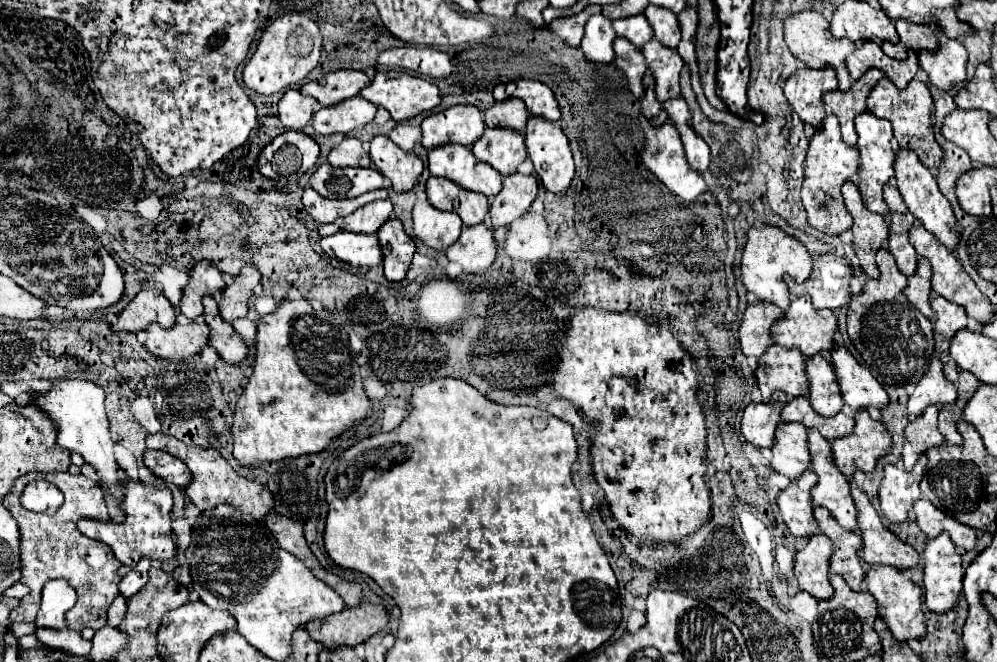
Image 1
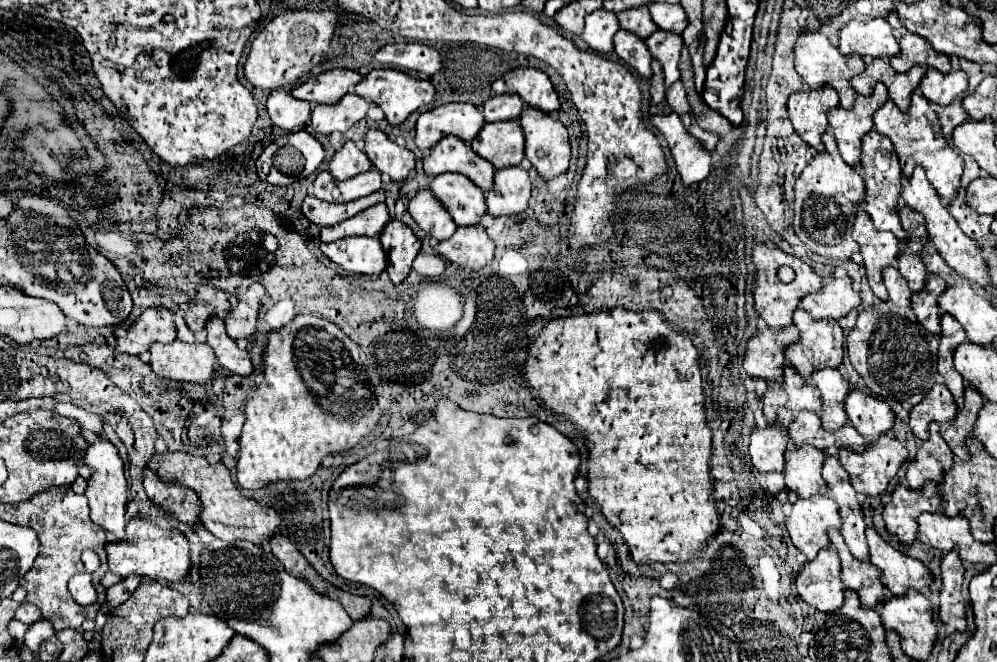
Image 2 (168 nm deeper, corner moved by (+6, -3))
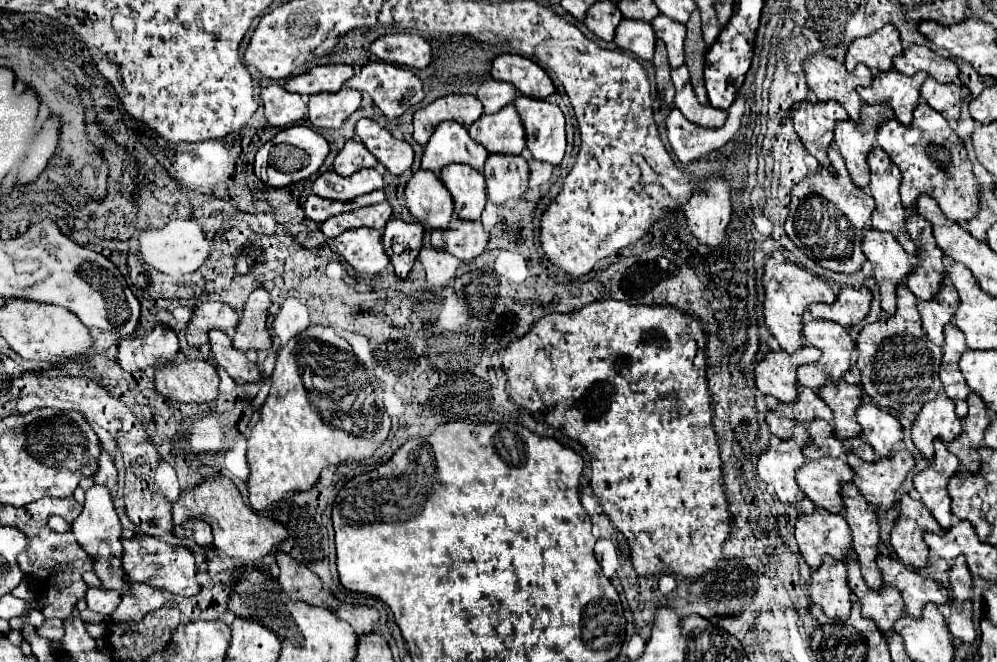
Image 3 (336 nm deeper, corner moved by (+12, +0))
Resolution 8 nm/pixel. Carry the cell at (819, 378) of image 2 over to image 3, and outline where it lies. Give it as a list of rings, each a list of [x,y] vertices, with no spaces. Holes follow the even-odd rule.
[[[828,380],[828,384],[824,388],[820,388],[818,396],[834,412],[836,438],[854,438],[860,434],[860,424],[856,422],[856,408],[860,408],[860,404],[862,404],[862,390],[858,386],[846,384],[844,380],[840,380],[834,386]]]

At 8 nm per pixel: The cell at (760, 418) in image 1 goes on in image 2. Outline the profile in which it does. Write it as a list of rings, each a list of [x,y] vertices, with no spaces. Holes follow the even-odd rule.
[[[786,407],[778,409],[774,425],[754,427],[750,433],[750,457],[752,465],[758,471],[782,471],[784,469],[784,451],[790,443],[788,425],[792,423],[794,413]]]

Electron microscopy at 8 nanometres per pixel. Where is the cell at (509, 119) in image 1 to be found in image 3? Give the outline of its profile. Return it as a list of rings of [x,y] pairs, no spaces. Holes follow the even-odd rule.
[[[486,80],[482,82],[482,86],[478,88],[478,98],[484,104],[484,112],[486,114],[494,114],[500,108],[508,106],[510,102],[514,102],[514,98],[518,96],[518,90],[508,84],[508,82],[496,82],[496,80]]]

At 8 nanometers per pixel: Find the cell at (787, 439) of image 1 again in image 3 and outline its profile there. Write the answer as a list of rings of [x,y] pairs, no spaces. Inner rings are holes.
[[[824,458],[808,460],[798,472],[796,480],[800,490],[820,508],[840,514],[844,512],[842,502],[842,484],[852,482],[852,468],[842,458]]]

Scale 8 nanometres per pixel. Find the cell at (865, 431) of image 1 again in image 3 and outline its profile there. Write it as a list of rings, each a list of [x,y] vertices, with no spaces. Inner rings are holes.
[[[896,450],[894,458],[880,458],[870,464],[858,458],[856,454],[848,454],[846,462],[856,472],[856,488],[868,500],[868,504],[890,510],[898,502],[898,490],[906,480],[908,472],[914,468],[914,458],[906,450]]]

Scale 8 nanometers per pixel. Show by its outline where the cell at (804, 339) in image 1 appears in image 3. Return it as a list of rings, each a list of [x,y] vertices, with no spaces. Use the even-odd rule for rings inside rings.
[[[808,320],[804,322],[802,332],[808,344],[822,352],[822,358],[816,364],[798,368],[798,382],[818,390],[828,380],[842,380],[852,366],[852,354],[856,348],[848,330],[828,320]]]

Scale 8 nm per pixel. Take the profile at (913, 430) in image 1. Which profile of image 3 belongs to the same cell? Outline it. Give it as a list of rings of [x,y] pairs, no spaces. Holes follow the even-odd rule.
[[[942,440],[934,442],[936,456],[930,460],[930,466],[914,476],[914,488],[920,494],[926,508],[934,514],[942,530],[952,528],[954,518],[950,510],[950,496],[948,496],[948,480],[960,468],[960,462],[952,452],[948,452]]]

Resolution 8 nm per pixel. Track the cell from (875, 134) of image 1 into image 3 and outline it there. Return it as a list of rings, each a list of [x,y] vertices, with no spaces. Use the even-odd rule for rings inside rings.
[[[874,148],[868,156],[870,164],[870,192],[876,200],[876,212],[872,214],[872,228],[878,232],[890,232],[908,254],[916,254],[916,244],[906,232],[906,214],[900,200],[900,170],[892,164],[882,148]]]

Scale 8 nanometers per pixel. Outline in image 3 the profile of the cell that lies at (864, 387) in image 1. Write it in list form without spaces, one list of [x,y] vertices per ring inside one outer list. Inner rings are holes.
[[[862,404],[856,418],[862,426],[862,438],[874,448],[874,452],[880,458],[892,458],[896,444],[902,440],[900,420],[874,404]]]

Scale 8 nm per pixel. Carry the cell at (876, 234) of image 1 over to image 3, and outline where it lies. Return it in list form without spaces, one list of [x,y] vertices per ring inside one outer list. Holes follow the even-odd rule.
[[[864,230],[864,254],[874,266],[874,278],[878,280],[880,294],[882,294],[882,302],[880,302],[882,310],[892,316],[896,312],[896,288],[904,284],[906,278],[912,274],[912,260],[904,252],[904,248],[900,248],[900,244],[892,234],[878,232],[878,230]]]

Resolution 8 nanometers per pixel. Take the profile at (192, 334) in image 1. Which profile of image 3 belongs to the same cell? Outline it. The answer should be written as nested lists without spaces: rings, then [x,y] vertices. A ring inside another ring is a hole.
[[[184,360],[182,364],[172,364],[172,366],[162,366],[156,370],[156,390],[174,402],[184,402],[184,404],[204,404],[204,402],[214,402],[220,394],[218,384],[218,372],[208,360]]]

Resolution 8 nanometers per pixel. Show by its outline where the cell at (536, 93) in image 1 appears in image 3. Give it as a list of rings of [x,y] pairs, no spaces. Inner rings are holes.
[[[500,54],[492,62],[490,70],[494,80],[514,84],[522,94],[534,98],[548,98],[556,88],[550,76],[530,58],[518,54]]]

